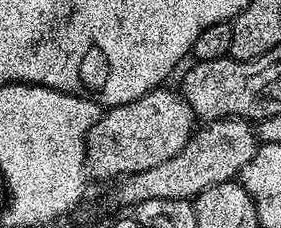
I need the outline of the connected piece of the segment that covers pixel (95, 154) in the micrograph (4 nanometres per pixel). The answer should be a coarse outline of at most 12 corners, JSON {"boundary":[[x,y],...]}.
{"boundary":[[162,86],[108,109],[85,140],[101,180],[175,158],[195,131]]}

